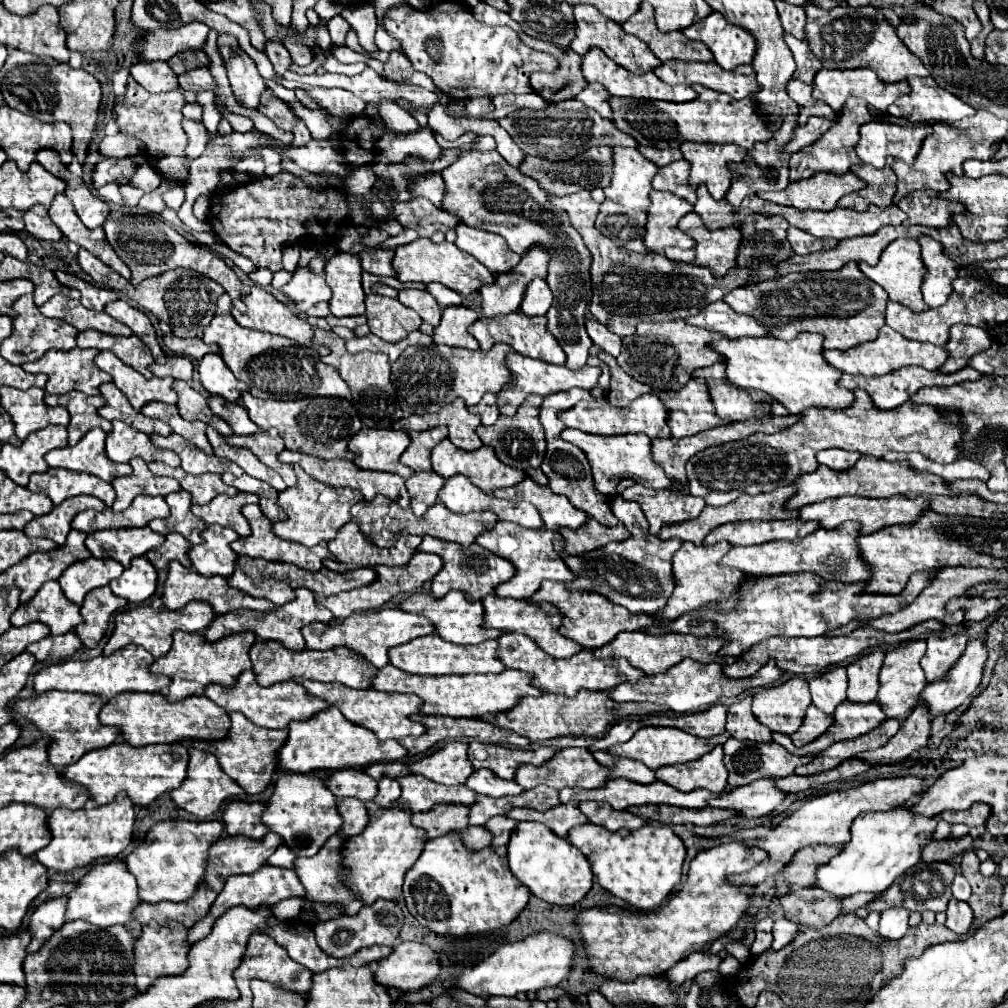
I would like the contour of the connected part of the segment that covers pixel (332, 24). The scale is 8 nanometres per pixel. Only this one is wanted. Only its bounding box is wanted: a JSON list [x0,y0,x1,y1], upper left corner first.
[327,16,351,46]

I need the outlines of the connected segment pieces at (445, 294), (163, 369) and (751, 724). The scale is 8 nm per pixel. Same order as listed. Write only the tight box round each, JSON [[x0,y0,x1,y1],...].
[[427,284,461,308],[153,356,193,380],[727,696,773,742]]

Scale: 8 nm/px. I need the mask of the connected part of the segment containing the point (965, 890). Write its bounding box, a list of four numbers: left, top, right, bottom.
[951,874,971,902]

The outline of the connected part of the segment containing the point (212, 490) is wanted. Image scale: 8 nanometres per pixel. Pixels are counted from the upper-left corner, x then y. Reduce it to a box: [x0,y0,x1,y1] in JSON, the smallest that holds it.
[175,468,237,504]

